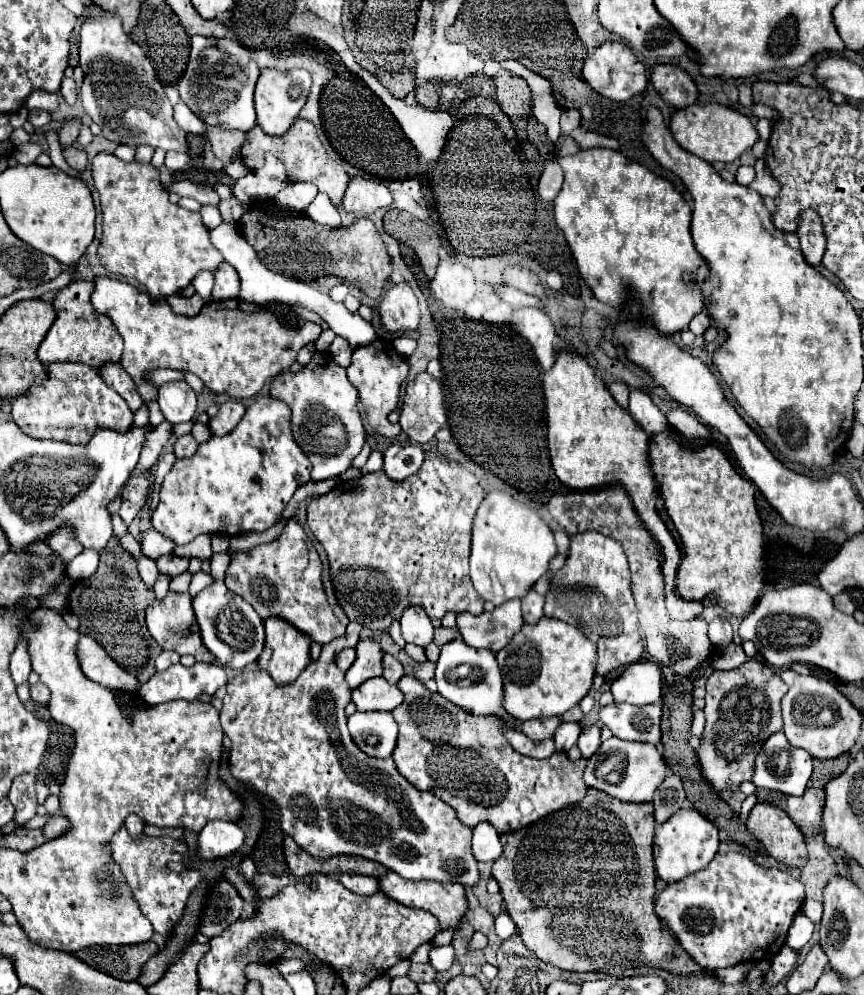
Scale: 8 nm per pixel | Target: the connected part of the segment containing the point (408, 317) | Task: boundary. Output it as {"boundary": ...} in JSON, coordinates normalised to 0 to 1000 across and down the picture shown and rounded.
{"boundary":[[[470,283],[456,285],[444,293],[444,302],[440,306],[440,322],[449,334],[470,334],[484,330],[484,299]]]}

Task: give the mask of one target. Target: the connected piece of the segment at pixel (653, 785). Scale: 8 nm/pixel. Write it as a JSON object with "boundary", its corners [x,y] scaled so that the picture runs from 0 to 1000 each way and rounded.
{"boundary":[[[711,740],[694,748],[690,758],[681,762],[676,774],[678,790],[699,794],[701,798],[708,798],[711,802],[718,802],[722,806],[755,806],[755,798],[769,784],[769,780],[771,766],[759,750],[750,750],[745,746],[725,746]]]}

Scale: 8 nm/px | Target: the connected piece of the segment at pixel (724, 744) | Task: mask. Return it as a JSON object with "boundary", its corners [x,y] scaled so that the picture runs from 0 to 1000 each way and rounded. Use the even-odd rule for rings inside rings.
{"boundary":[[[866,663],[850,673],[826,673],[817,687],[817,732],[813,748],[806,754],[813,780],[829,796],[854,796],[856,788],[870,784],[873,764],[891,742],[905,734],[903,704],[910,697],[910,687],[889,667]]]}

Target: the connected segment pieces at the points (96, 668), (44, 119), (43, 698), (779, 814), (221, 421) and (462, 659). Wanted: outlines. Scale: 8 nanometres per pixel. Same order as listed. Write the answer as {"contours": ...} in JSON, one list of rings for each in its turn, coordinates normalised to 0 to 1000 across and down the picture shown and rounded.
{"contours":[[[[95,637],[90,645],[90,663],[93,663],[95,675],[106,685],[113,685],[127,693],[141,693],[141,695],[157,695],[162,691],[160,681],[148,677],[144,671],[139,671],[120,655],[120,651],[100,637]]],[[[35,111],[32,115],[32,121],[39,129],[46,129],[46,127],[53,127],[58,123],[58,113],[53,111]]],[[[44,685],[44,687],[35,689],[35,699],[37,699],[39,706],[44,706],[44,708],[53,708],[56,702],[58,702],[58,693],[56,693],[49,685]]],[[[887,806],[875,808],[866,820],[863,832],[903,868],[912,872],[924,872],[935,866],[928,836],[900,810]]],[[[264,402],[264,404],[259,404],[257,408],[255,408],[255,412],[252,412],[252,416],[243,422],[243,432],[245,432],[245,436],[250,436],[250,438],[262,438],[262,436],[266,436],[271,430],[273,430],[273,426],[280,422],[280,418],[282,418],[282,414],[285,414],[285,410],[282,410],[282,406],[280,404],[275,404],[275,402]]],[[[535,641],[519,645],[512,651],[507,667],[505,667],[505,687],[507,687],[507,695],[516,704],[525,706],[528,710],[537,712],[544,718],[551,718],[551,720],[576,718],[590,727],[594,725],[594,721],[579,710],[579,702],[583,695],[581,679],[579,679],[576,667],[574,667],[574,659],[567,653],[546,653],[546,649],[535,645]]]]}

